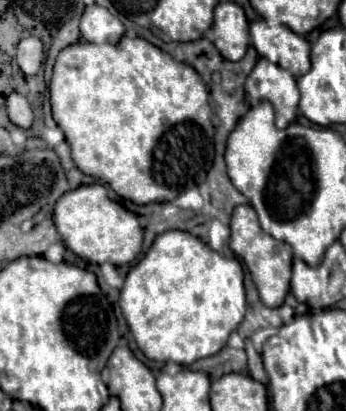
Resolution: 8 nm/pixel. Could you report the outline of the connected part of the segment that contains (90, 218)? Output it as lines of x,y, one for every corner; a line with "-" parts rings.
100,183
66,191
54,207
54,223
66,247
90,263
129,265
142,251
143,229
136,215
126,211
118,201
108,199
106,189

